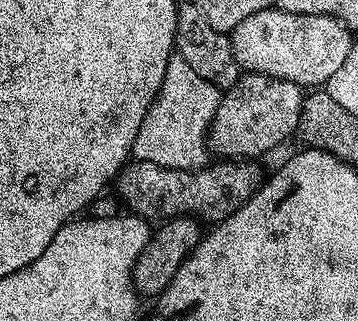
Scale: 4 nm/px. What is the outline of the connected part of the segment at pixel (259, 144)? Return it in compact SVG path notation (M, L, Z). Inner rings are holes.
M250 72L243 75L238 83L234 85L232 94L221 101L218 105L218 112L214 116L212 125L212 140L222 148L227 148L227 153L238 158L262 158L265 152L273 150L277 144L282 144L304 120L304 104L302 108L303 85L293 84L287 80L281 80L275 76L265 76L262 72Z

